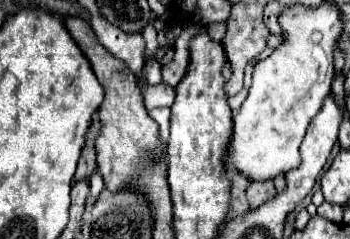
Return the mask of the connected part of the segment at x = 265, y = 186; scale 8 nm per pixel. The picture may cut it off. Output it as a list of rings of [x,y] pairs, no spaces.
[[[250,181],[248,191],[246,191],[252,209],[256,209],[256,207],[260,207],[264,201],[272,199],[274,193],[276,193],[274,181]]]

